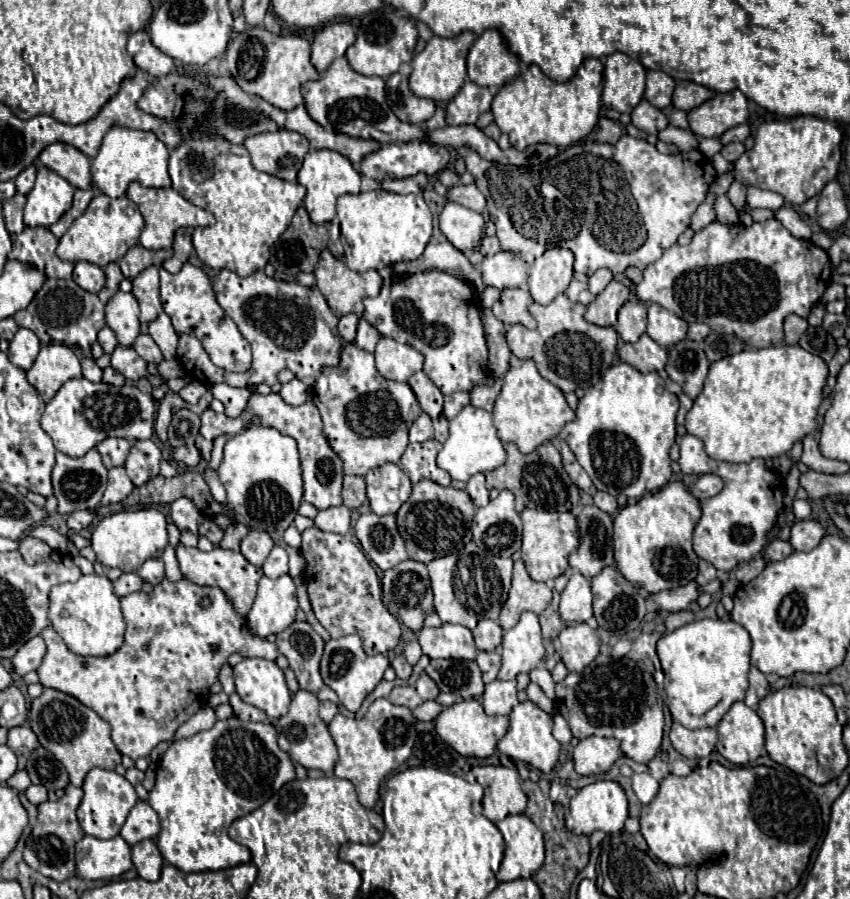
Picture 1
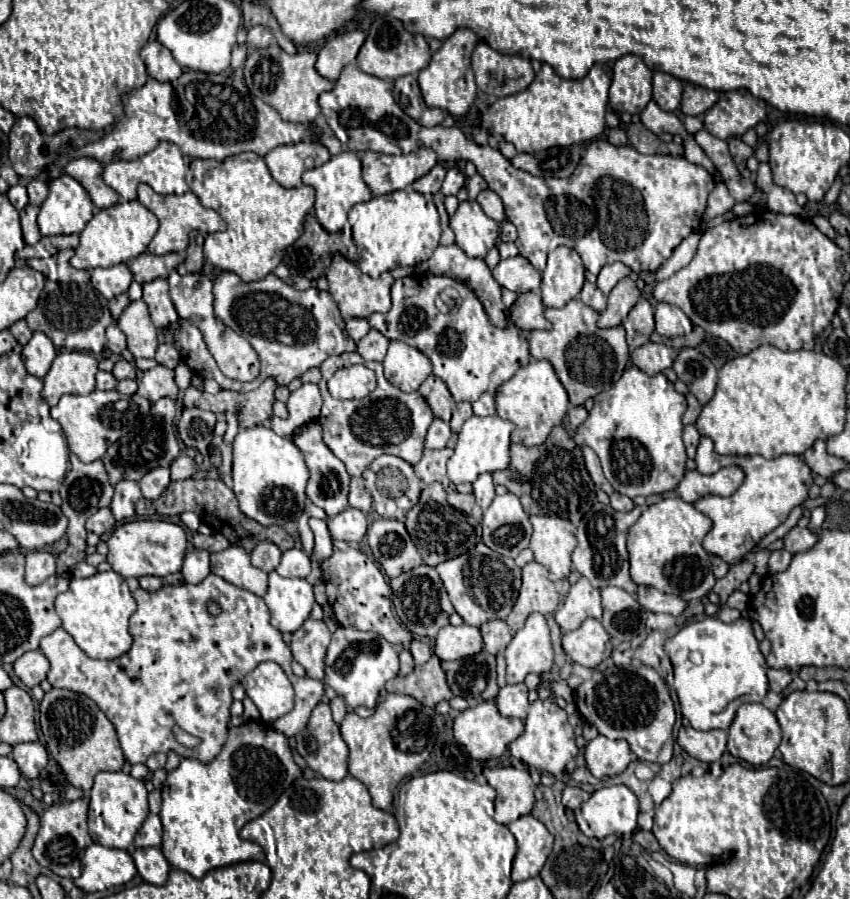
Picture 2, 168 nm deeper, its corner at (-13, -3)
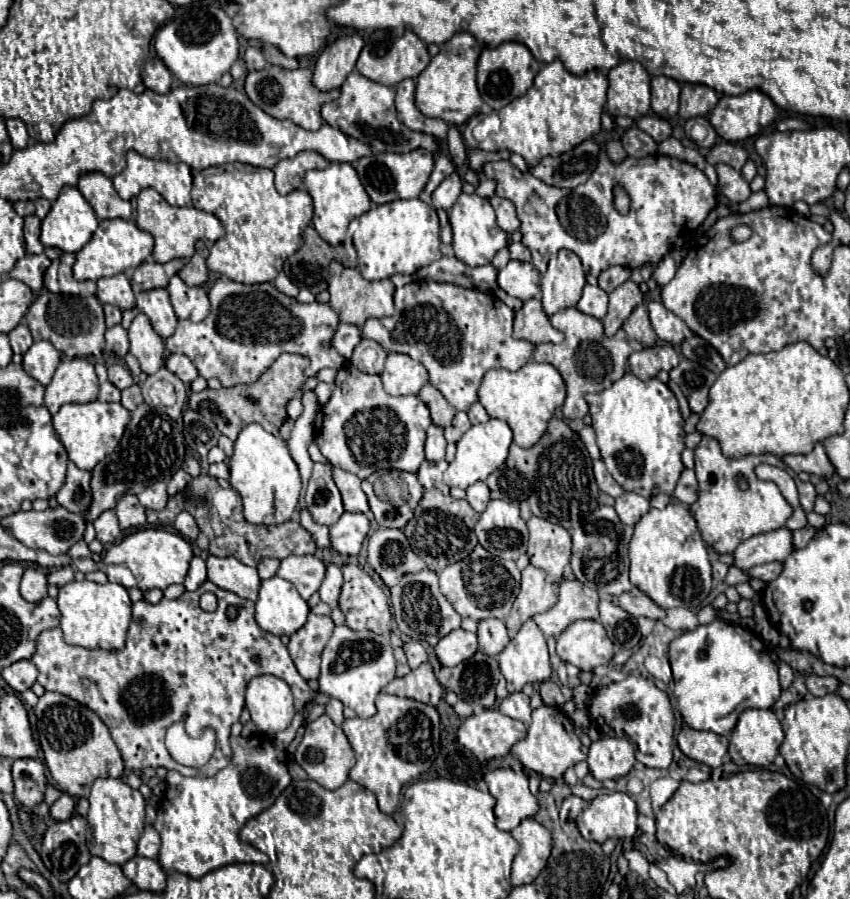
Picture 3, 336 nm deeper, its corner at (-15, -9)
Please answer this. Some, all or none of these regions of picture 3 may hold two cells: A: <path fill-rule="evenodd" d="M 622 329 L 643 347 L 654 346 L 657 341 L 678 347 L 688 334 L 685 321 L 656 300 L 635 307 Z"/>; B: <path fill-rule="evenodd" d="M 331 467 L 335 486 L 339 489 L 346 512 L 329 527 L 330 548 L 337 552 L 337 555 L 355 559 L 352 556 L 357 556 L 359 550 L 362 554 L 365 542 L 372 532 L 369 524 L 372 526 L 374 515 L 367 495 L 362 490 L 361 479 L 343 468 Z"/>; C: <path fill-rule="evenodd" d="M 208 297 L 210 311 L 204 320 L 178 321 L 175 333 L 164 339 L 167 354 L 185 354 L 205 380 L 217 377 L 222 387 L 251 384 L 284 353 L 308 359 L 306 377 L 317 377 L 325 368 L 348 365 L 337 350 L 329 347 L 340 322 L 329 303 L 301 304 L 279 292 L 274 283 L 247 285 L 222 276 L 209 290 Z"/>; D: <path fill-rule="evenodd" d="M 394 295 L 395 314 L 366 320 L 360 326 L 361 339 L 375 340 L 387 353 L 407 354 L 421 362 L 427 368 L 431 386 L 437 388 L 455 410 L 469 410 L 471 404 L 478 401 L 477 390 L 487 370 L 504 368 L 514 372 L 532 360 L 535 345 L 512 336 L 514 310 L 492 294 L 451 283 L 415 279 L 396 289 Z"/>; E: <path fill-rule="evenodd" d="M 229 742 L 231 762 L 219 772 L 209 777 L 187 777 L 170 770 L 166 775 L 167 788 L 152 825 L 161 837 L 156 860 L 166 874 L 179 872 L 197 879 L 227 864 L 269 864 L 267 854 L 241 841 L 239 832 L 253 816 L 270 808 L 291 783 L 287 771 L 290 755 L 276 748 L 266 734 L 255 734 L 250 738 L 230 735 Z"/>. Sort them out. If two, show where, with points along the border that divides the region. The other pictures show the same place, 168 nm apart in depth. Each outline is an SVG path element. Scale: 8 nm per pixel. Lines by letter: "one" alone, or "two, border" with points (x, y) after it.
A: two, border (646, 303), (650, 326), (658, 340)
B: two, border (346, 511), (364, 513), (371, 520)
C: one
D: one
E: one

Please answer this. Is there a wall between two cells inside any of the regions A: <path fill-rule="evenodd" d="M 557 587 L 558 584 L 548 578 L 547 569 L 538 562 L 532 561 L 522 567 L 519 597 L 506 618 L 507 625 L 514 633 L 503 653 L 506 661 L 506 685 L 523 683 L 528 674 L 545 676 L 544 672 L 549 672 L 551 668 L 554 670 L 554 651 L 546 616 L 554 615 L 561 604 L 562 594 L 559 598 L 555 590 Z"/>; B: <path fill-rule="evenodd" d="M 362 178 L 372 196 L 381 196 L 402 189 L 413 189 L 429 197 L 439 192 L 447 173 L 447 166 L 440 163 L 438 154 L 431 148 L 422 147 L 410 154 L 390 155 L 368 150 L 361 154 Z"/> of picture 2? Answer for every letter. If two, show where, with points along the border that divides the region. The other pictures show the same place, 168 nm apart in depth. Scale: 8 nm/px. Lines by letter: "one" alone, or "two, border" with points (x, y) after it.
A: two, border (545, 617), (541, 613), (533, 612), (514, 633)
B: two, border (439, 163), (427, 173), (417, 178), (409, 187)

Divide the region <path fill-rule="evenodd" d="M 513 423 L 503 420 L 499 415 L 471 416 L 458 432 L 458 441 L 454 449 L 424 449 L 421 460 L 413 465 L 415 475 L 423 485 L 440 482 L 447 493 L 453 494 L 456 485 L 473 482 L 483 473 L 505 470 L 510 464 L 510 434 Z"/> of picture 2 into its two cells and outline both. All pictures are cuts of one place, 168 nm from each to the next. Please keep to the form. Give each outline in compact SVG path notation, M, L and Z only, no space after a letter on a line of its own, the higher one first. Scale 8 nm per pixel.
M499 415L471 416L458 432L457 445L447 462L448 477L455 485L462 482L473 482L483 473L505 470L510 464L510 434L514 430L513 423L503 420Z
M449 447L424 449L421 460L413 465L415 475L420 478L423 485L440 482L447 493L453 494L456 491L456 485L451 482L446 469L453 453L454 449Z

